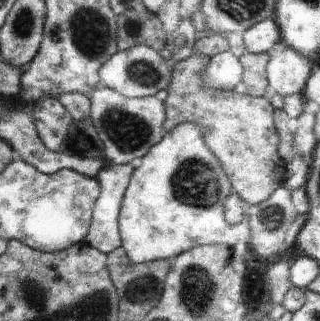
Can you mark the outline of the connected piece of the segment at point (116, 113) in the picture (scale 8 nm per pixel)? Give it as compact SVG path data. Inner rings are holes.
M99 86L90 96L90 118L105 149L110 165L125 165L134 158L142 158L165 135L163 122L166 106L154 96L130 98L110 88Z

